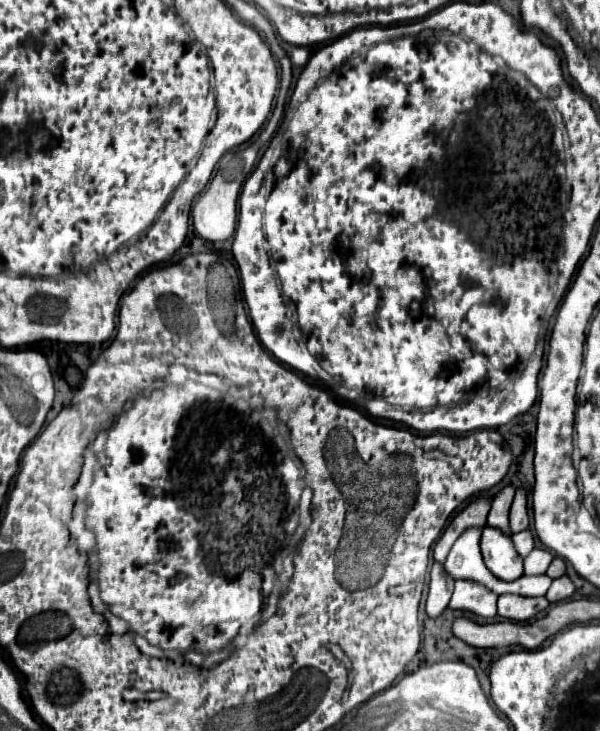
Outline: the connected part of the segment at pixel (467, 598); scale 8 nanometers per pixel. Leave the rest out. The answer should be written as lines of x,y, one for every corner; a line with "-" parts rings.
456,580
450,608
472,612
482,618
492,618
496,616
496,600
498,596
490,592
484,584
474,580

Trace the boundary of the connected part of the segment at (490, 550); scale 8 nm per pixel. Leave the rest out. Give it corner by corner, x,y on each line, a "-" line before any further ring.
486,526
482,530
482,556
490,572
502,580
516,580
524,574
524,560
516,552
512,536
504,534
498,528

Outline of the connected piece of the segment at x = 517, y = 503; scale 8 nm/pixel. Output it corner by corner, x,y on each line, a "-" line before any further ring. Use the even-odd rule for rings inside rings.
522,488
516,490
512,508
510,508
510,530
520,532
528,528
528,510
526,510
526,492

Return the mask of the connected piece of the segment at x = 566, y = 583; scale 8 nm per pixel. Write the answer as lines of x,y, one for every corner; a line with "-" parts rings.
562,576
562,578
556,578
556,580
552,582
552,588
546,592
546,598
548,598
552,604
556,604
556,602
562,602
562,600
570,598
574,592
576,592
576,588
574,588
572,580
570,580
568,576

